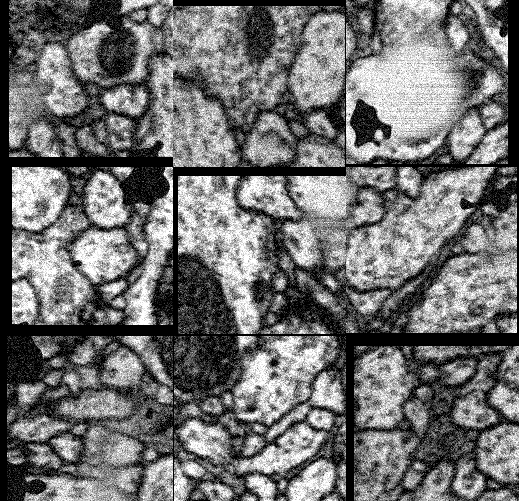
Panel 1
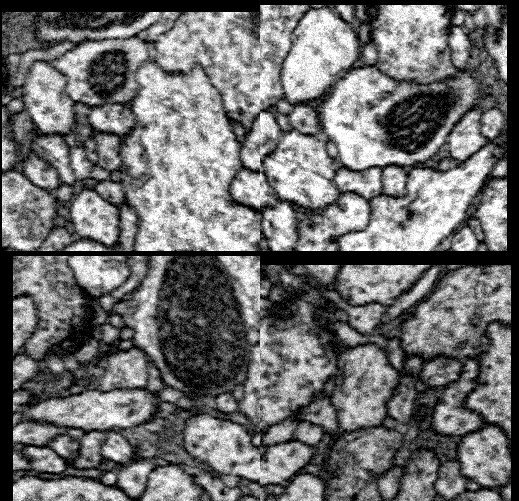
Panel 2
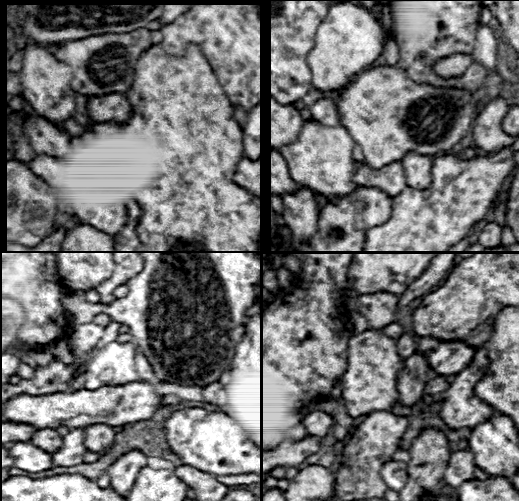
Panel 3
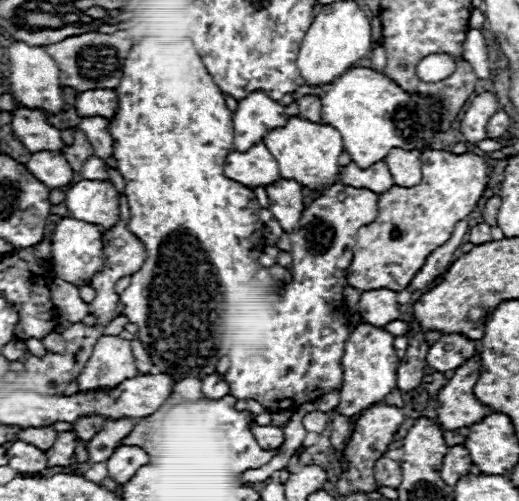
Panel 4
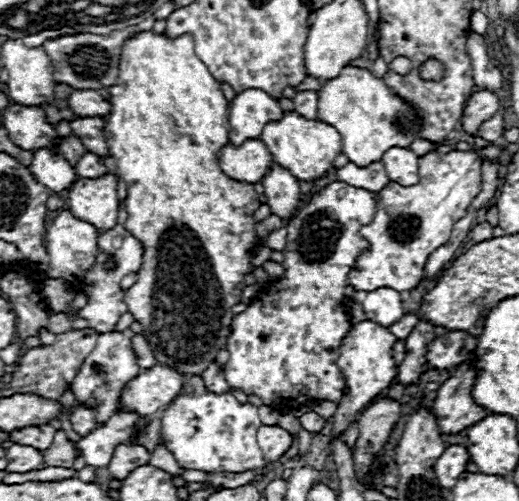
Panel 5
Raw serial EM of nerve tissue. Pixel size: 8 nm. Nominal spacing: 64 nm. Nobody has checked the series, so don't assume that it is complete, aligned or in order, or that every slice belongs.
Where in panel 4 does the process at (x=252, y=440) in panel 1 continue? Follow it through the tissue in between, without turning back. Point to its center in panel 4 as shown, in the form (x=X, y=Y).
(x=270, y=438)

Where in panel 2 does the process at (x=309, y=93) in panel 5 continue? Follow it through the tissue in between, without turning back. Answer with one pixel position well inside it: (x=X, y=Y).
(x=304, y=119)

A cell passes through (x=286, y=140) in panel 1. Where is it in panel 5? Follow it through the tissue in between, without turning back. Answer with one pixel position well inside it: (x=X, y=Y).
(x=249, y=113)

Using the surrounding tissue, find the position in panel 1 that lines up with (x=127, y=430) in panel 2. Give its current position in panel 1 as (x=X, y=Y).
(x=121, y=426)

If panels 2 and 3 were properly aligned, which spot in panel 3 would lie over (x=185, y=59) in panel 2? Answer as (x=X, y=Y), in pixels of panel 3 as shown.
(x=190, y=51)

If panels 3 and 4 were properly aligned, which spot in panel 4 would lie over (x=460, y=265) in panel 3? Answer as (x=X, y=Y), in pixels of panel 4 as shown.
(x=457, y=262)

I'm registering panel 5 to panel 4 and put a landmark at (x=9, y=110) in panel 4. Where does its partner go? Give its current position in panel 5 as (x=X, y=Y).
(x=9, y=110)

